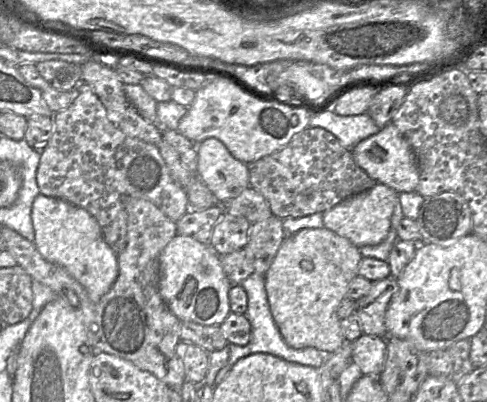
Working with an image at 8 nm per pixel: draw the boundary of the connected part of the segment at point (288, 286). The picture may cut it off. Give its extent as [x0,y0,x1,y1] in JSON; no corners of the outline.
[264,227,362,355]

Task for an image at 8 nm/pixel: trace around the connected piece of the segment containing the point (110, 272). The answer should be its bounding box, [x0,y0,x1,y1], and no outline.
[31,194,118,301]

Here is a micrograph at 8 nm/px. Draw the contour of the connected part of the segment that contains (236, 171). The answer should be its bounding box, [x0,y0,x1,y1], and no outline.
[196,138,250,202]

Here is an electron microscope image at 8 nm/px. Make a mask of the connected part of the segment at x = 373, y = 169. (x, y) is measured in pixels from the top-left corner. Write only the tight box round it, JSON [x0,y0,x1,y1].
[353,123,419,193]

